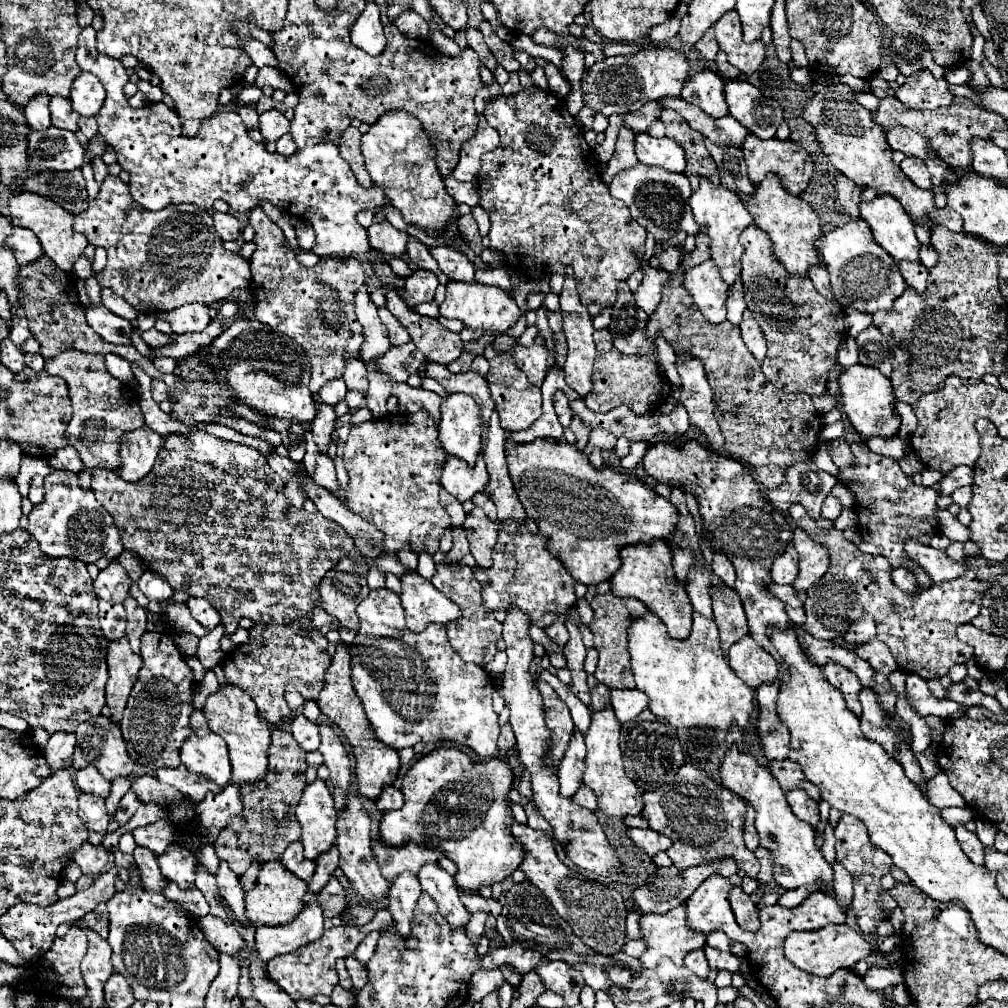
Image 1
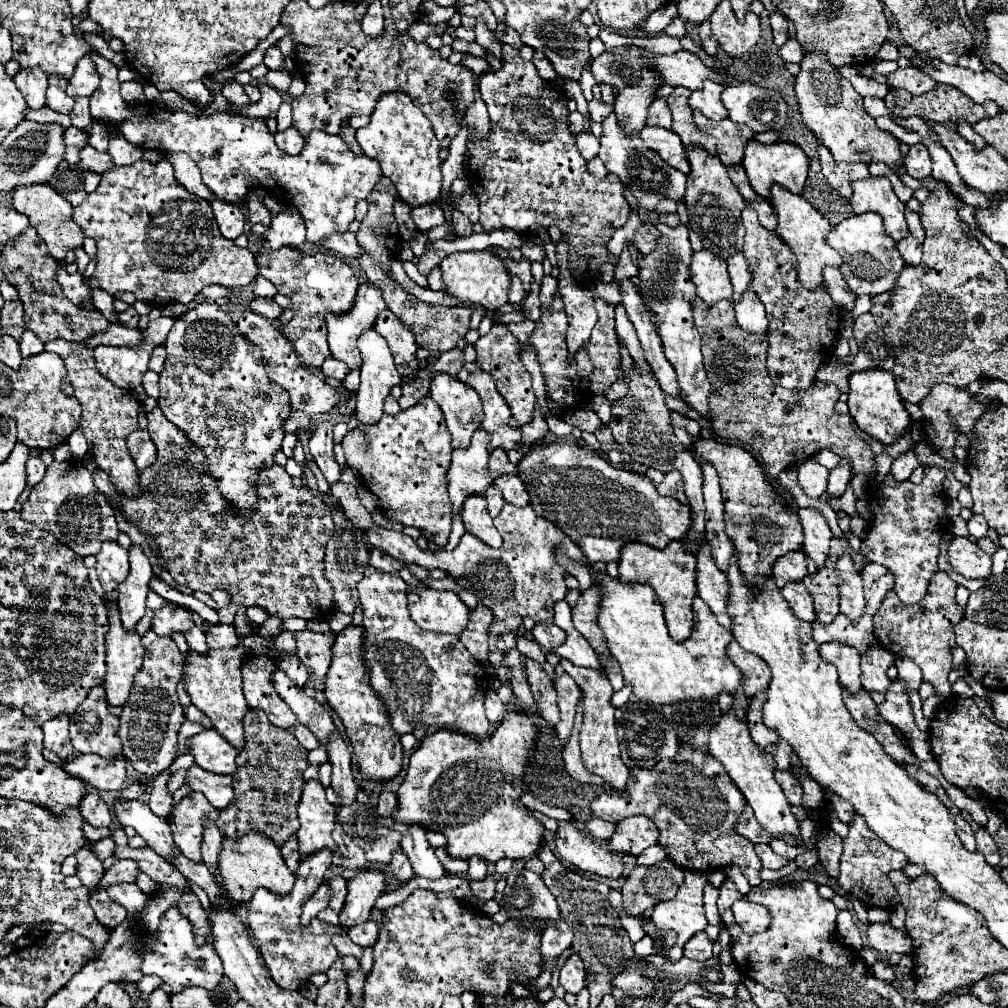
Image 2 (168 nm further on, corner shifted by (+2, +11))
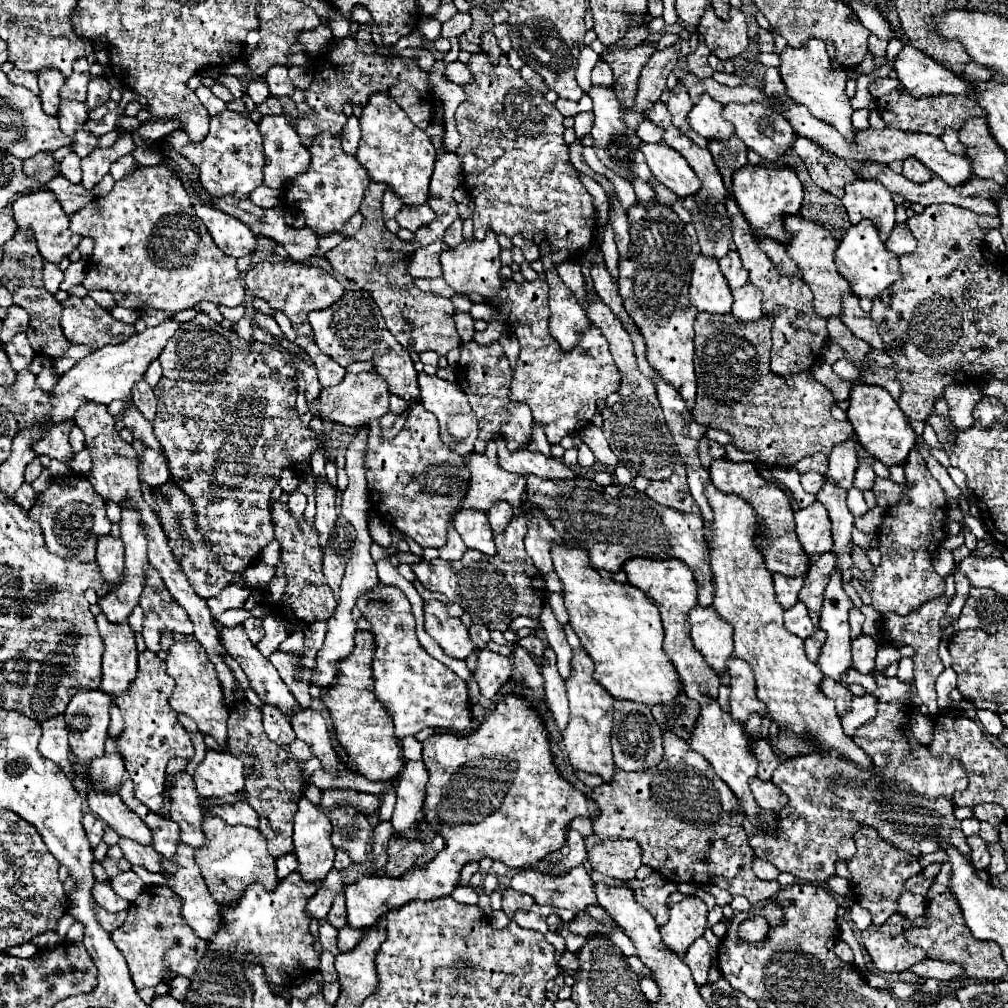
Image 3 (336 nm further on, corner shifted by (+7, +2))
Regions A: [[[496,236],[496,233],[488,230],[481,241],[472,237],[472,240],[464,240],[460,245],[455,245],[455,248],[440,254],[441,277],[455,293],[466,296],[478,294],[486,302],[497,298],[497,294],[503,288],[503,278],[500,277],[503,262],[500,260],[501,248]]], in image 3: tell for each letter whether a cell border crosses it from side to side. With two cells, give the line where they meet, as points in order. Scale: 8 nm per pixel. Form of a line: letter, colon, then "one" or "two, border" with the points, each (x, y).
A: one

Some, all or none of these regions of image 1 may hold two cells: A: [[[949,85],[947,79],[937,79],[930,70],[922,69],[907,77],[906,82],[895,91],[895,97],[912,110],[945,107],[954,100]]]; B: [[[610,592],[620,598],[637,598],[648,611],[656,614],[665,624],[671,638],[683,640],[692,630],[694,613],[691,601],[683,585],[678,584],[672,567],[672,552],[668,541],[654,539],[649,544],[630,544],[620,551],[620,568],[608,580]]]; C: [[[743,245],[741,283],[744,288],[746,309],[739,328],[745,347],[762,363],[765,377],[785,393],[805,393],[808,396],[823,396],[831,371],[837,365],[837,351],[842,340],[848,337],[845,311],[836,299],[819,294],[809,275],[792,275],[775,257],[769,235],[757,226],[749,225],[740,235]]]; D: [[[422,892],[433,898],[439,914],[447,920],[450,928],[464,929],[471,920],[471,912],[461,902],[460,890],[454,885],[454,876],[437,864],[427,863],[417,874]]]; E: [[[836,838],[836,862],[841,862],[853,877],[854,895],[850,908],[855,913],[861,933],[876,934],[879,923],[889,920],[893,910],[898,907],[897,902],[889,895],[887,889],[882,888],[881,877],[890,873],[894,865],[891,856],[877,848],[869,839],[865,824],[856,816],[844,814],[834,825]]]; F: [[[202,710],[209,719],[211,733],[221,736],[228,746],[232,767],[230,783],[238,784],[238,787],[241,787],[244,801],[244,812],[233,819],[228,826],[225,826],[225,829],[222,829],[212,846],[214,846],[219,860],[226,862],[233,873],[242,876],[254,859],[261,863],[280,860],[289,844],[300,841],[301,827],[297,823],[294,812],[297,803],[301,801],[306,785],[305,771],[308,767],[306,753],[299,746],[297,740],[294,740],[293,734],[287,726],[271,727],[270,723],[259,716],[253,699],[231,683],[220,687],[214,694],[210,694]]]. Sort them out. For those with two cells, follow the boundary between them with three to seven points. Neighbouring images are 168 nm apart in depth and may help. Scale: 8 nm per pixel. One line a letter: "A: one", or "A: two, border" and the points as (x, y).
A: one
B: one
C: two, border (746, 309), (758, 324), (765, 340), (766, 353), (762, 362)
D: one
E: one
F: two, border (271, 727), (265, 775), (258, 782), (248, 783), (241, 787)

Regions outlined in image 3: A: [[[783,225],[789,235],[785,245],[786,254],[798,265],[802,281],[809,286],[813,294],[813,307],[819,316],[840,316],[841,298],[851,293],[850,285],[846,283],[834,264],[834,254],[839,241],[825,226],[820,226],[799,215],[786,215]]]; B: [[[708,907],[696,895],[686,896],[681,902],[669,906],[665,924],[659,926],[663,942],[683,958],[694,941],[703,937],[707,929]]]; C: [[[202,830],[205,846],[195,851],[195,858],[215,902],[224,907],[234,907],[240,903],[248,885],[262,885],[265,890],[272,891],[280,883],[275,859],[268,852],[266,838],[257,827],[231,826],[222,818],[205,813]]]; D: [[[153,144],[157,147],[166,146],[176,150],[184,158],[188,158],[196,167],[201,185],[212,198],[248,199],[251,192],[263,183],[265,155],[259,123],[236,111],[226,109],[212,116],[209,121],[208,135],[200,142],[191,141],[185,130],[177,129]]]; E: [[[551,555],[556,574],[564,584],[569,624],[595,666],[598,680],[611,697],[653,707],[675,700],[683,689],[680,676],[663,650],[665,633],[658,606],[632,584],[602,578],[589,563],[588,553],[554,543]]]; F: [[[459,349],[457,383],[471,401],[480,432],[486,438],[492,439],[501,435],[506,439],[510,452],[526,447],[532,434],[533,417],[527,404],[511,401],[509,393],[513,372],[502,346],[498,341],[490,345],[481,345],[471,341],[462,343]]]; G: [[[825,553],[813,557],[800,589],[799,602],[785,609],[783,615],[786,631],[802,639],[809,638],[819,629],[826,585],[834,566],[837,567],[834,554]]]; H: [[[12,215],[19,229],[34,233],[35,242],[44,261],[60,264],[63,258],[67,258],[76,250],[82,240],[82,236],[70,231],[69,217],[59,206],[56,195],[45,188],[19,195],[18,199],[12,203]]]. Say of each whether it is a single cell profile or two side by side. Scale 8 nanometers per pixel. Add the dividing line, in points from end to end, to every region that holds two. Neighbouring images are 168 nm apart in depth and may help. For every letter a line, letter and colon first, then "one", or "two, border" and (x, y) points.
A: one
B: one
C: one
D: one
E: one
F: one
G: two, border (799, 601), (806, 607), (809, 618), (816, 628)
H: one

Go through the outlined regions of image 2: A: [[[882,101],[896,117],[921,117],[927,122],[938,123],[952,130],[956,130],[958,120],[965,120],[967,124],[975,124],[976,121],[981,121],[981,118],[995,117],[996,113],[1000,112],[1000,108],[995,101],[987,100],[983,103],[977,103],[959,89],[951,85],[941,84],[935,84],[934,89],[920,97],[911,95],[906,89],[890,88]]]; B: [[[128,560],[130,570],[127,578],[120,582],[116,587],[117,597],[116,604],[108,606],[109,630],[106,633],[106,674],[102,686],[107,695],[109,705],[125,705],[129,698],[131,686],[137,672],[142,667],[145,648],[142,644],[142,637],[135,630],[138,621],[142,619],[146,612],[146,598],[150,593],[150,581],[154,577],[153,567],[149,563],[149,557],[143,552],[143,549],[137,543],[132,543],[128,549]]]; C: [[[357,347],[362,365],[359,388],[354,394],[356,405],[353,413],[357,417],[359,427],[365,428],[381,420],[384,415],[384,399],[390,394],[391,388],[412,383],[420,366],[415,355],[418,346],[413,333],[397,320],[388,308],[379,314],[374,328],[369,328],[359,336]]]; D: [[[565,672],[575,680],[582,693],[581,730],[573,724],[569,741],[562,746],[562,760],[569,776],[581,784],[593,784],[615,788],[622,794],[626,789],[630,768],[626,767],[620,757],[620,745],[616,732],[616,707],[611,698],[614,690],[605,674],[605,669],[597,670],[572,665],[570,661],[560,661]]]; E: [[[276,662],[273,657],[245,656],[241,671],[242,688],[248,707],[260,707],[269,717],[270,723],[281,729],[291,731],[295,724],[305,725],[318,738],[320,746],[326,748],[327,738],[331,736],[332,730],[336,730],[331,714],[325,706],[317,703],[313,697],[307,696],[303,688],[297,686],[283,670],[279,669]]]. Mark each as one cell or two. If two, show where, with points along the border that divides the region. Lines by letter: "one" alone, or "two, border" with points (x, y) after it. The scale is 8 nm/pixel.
A: one
B: two, border (116, 604), (115, 607), (122, 625), (126, 629), (134, 630)
C: two, border (374, 327), (386, 342), (402, 383)
D: two, border (580, 730), (578, 742), (581, 762), (590, 772), (597, 774), (605, 786)
E: two, border (277, 667), (270, 674), (271, 685), (276, 694), (295, 716), (298, 723)

